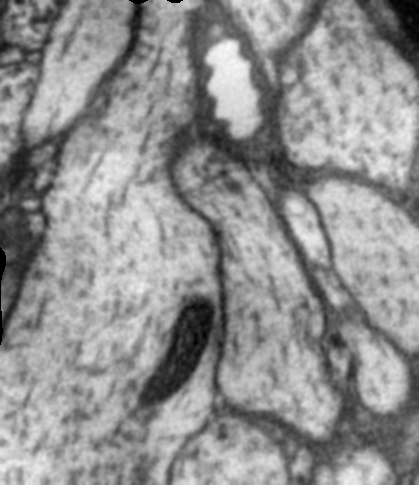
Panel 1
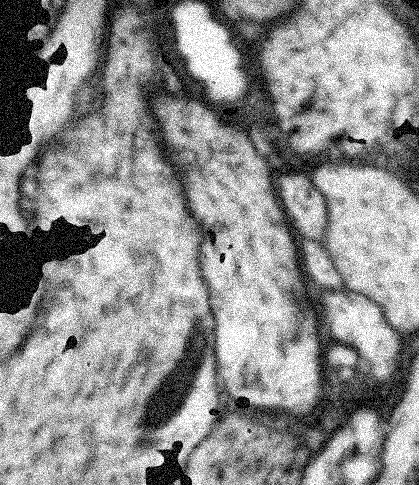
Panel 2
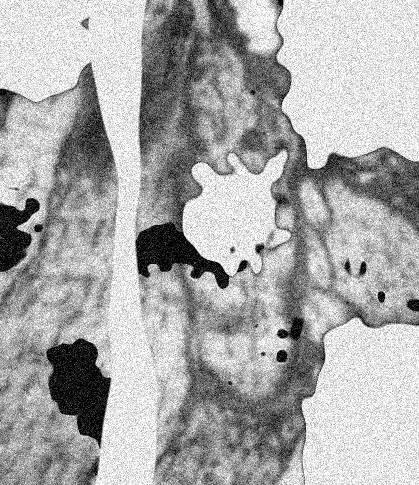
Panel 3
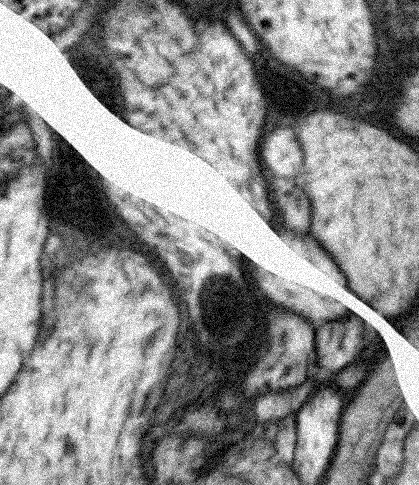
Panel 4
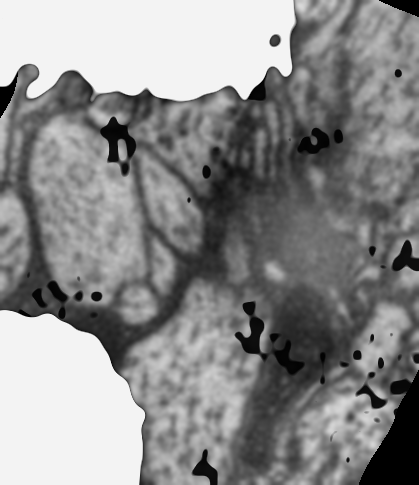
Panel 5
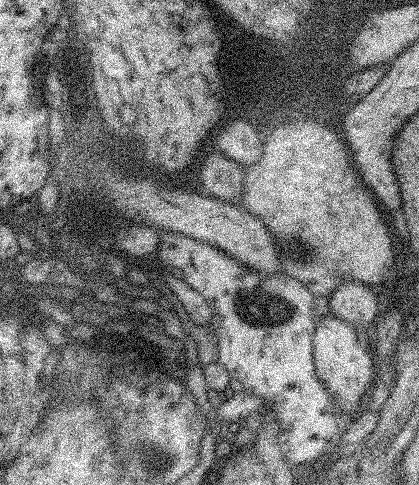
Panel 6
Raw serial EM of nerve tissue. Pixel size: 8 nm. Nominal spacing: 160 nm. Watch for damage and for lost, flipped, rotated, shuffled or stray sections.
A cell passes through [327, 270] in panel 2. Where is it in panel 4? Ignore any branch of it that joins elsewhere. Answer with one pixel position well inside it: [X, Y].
[296, 211]

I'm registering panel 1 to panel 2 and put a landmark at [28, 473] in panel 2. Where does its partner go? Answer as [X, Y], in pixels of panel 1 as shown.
[39, 445]

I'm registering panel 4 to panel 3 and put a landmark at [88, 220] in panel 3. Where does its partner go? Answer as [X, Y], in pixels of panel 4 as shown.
[91, 265]

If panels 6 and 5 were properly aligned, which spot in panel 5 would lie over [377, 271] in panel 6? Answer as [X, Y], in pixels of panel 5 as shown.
[63, 134]

